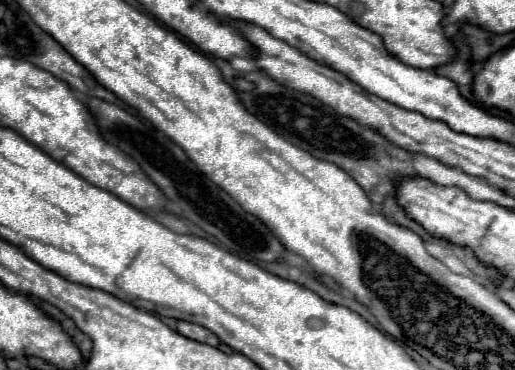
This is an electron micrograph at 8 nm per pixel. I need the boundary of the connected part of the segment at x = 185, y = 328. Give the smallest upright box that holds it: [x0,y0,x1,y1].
[178,320,220,348]

